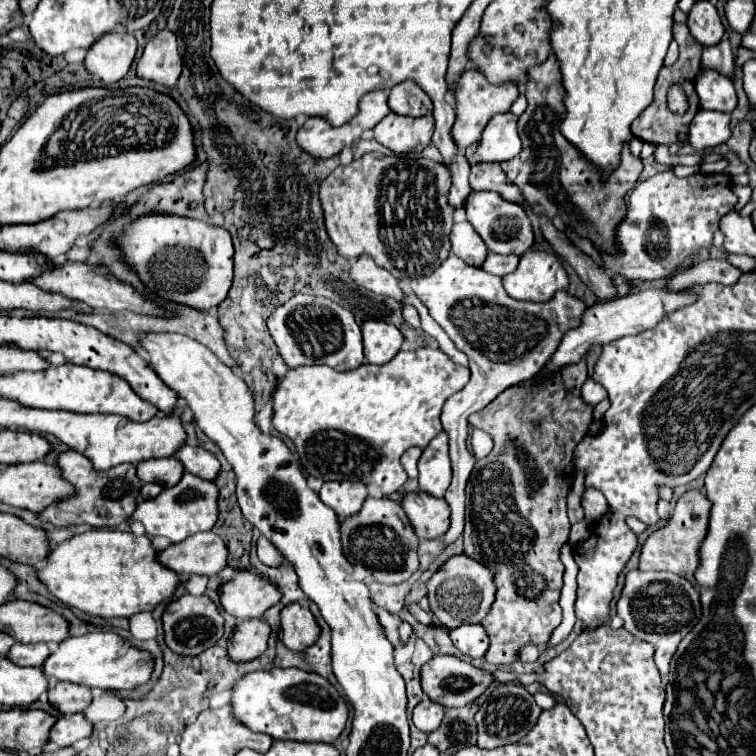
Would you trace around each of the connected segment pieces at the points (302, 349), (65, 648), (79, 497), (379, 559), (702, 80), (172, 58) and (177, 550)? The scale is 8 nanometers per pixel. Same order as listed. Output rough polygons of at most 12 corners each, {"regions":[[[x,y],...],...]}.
{"regions":[[[294,295],[268,329],[288,367],[352,371],[360,325],[330,299]],[[110,631],[64,639],[46,677],[106,691],[150,679],[150,653]],[[58,453],[74,495],[38,513],[56,527],[116,527],[136,509],[136,465],[106,473]],[[368,497],[342,521],[342,551],[380,583],[418,569],[400,503]],[[710,69],[698,73],[700,109],[732,113],[732,81]],[[154,35],[136,75],[174,89],[182,71],[176,35]],[[196,533],[158,553],[158,563],[186,575],[218,575],[226,545]]]}

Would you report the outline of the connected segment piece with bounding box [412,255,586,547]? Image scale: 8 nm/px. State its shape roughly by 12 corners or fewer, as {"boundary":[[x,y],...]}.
{"boundary":[[450,255],[412,291],[472,377],[442,409],[464,531],[476,463],[468,417],[532,379],[586,303],[512,299],[502,279]]}

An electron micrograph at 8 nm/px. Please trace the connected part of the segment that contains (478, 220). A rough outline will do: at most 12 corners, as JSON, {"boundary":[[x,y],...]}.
{"boundary":[[470,193],[466,215],[492,253],[534,245],[520,205]]}

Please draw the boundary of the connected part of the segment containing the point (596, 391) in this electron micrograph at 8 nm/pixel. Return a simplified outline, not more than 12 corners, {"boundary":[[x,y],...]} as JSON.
{"boundary":[[588,377],[582,385],[586,403],[596,405],[606,399],[606,389]]}

